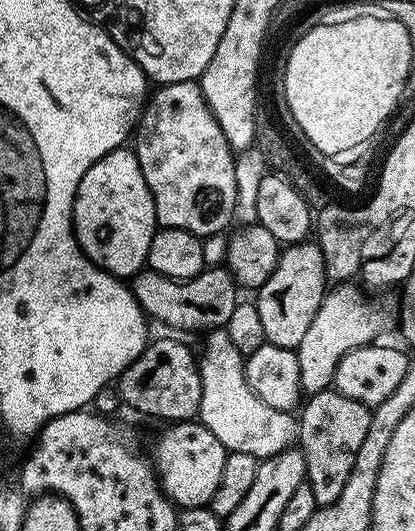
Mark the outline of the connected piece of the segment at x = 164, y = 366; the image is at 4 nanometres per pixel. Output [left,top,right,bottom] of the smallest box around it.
[118,337,202,423]

